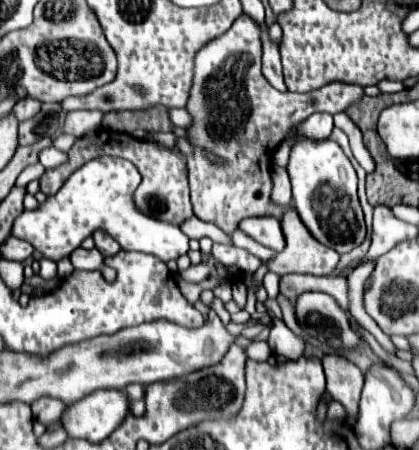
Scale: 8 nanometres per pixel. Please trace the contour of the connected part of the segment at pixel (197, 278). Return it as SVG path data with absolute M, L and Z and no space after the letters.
M191 265L188 269L179 272L180 276L188 282L200 283L209 277L209 268L202 268L201 265Z

